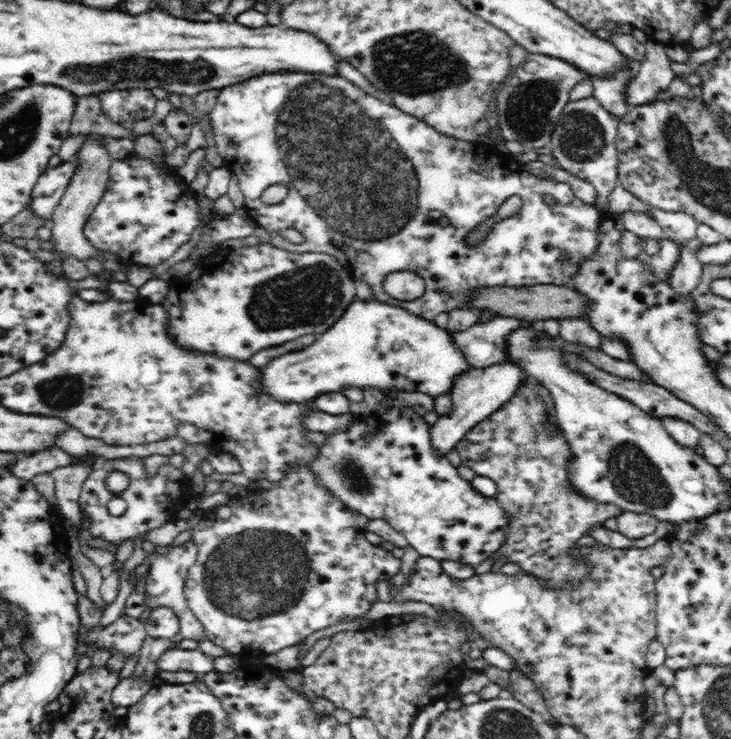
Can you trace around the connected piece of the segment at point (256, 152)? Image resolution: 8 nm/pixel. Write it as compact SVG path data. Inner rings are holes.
M278 72L276 74L260 74L254 78L248 78L244 82L226 86L219 89L216 103L209 112L212 131L216 140L218 154L224 159L227 168L236 175L240 191L244 195L246 205L244 210L251 214L251 220L258 228L264 228L272 237L271 245L288 252L322 252L333 256L340 265L346 268L351 277L364 280L372 289L373 296L380 302L386 302L390 306L398 306L427 321L434 321L434 317L440 312L450 312L454 308L468 308L468 296L476 288L488 288L488 286L534 286L538 284L554 284L556 286L572 287L572 277L577 274L584 258L590 258L596 254L598 248L597 223L600 212L592 205L580 201L571 190L568 183L558 182L551 178L538 178L528 172L524 165L520 164L514 156L502 154L494 146L480 146L474 142L462 142L458 138L442 136L428 124L416 120L414 116L402 114L398 108L388 106L375 96L366 94L362 88L358 88L348 79L340 76L328 76L327 74L310 74L309 72ZM272 184L285 184L288 186L288 195L279 204L265 204L261 197L266 188ZM543 195L552 195L556 203L549 206L542 199ZM511 196L519 196L523 206L516 215L512 215L492 226L484 241L478 245L468 245L464 242L466 234L472 232L476 226L480 226L484 220L494 216L500 206ZM364 210L372 214L372 218L364 218ZM286 228L295 228L304 236L303 243L294 244L282 236ZM409 271L422 280L425 280L425 292L416 300L398 300L392 298L382 286L382 282L388 274Z

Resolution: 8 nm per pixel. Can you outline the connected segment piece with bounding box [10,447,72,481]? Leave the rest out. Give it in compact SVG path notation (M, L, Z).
M48 448L48 450L22 455L11 466L10 472L18 478L32 480L40 473L51 473L54 469L72 465L72 455L62 449Z

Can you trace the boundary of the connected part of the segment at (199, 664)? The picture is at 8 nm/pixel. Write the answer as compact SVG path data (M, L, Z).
M171 649L161 654L156 660L158 672L188 671L197 674L206 674L214 671L214 658L200 650Z

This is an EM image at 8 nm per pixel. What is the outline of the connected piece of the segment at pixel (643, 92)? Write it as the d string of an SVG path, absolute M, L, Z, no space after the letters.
M648 41L645 49L645 59L636 66L634 79L626 88L626 103L630 106L653 102L675 78L664 45Z

